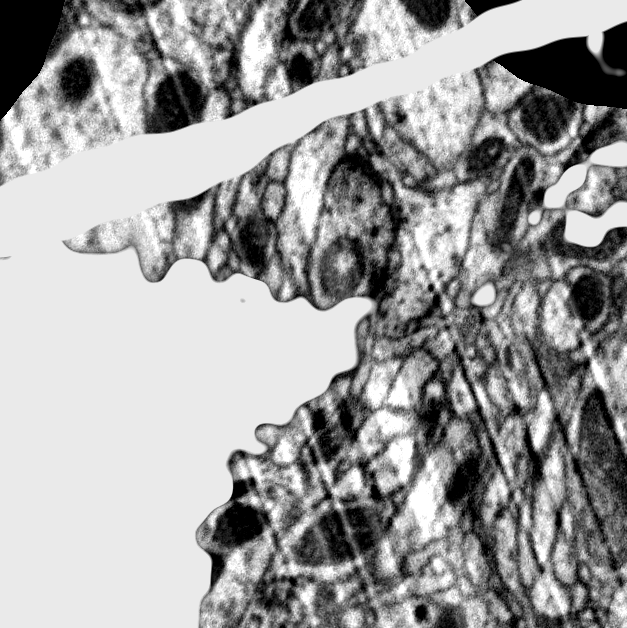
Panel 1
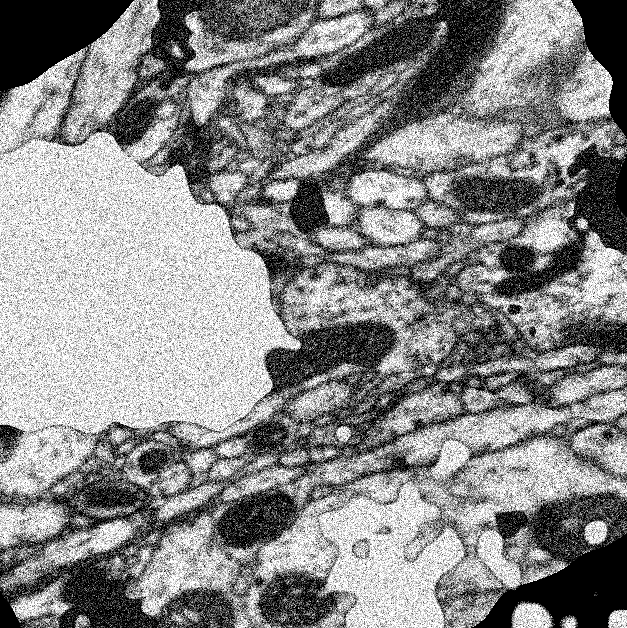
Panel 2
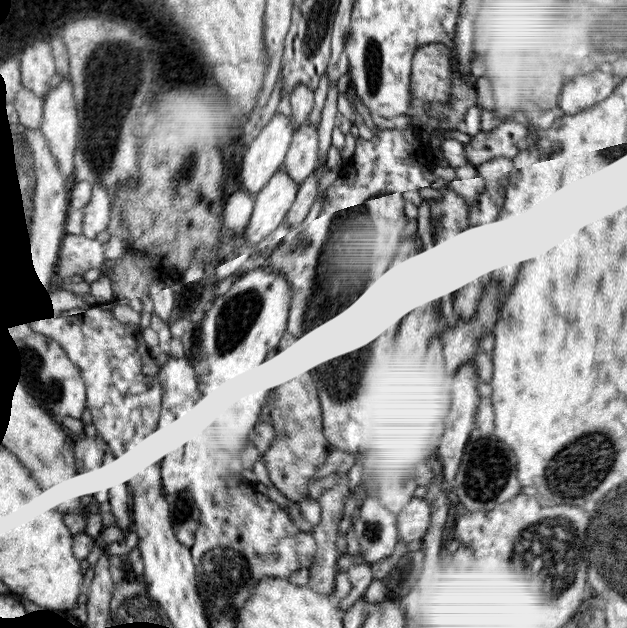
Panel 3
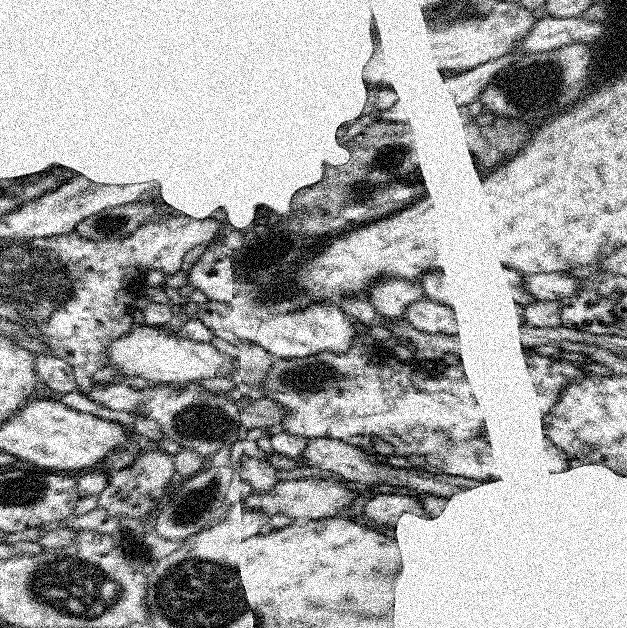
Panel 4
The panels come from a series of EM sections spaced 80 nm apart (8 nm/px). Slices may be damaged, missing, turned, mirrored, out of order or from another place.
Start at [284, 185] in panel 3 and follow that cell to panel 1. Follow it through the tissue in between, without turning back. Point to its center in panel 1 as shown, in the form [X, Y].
[404, 392]

